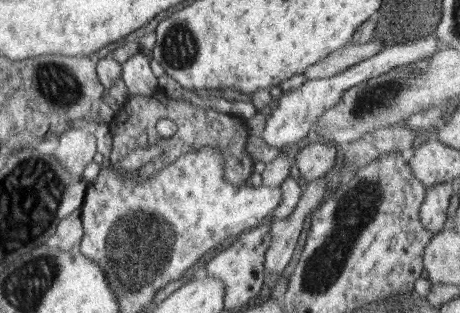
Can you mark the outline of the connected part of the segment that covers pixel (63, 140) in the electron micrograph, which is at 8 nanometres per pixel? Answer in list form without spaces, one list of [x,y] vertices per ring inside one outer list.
[[[88,127],[68,129],[60,137],[54,156],[74,176],[82,176],[85,166],[92,161],[97,152],[95,134]]]

